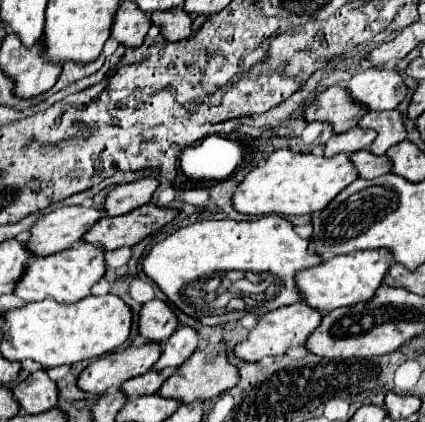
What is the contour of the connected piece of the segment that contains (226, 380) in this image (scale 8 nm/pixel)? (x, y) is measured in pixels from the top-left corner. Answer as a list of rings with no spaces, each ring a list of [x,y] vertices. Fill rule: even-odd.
[[[218,342],[218,344],[206,344],[202,348],[198,348],[178,370],[176,374],[172,374],[160,388],[158,394],[162,396],[170,396],[180,400],[182,404],[188,404],[196,398],[204,398],[204,400],[212,400],[216,396],[220,396],[222,392],[234,388],[240,380],[240,372],[238,368],[228,360],[228,350],[226,350],[226,342]]]

